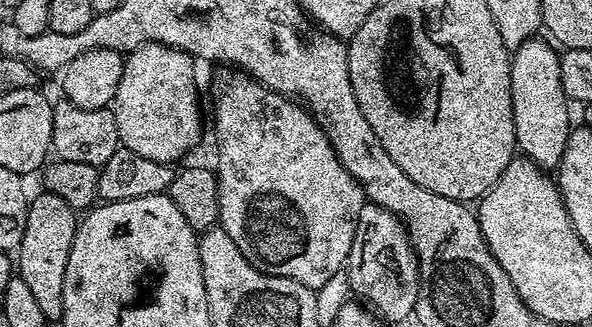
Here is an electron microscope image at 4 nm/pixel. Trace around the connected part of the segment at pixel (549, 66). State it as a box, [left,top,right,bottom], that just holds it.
[511,40,571,171]

